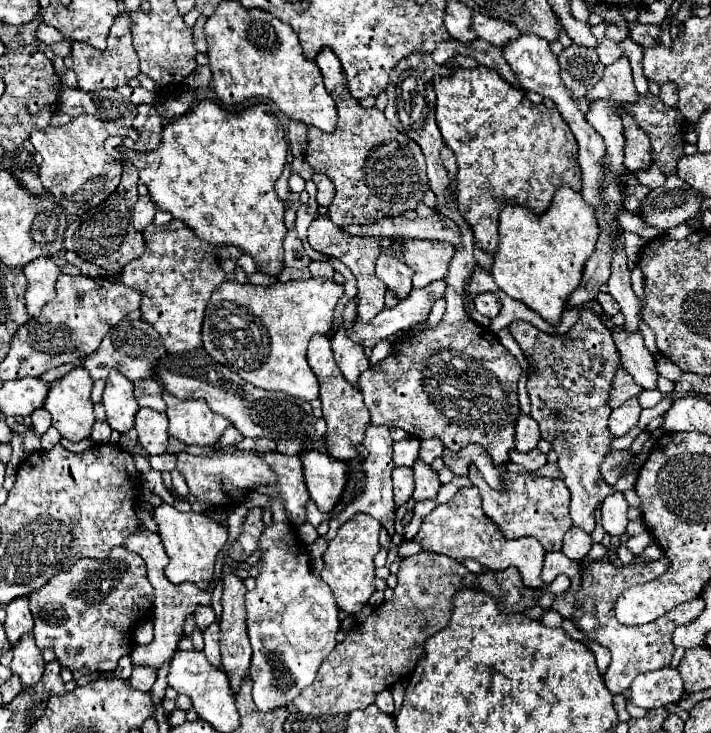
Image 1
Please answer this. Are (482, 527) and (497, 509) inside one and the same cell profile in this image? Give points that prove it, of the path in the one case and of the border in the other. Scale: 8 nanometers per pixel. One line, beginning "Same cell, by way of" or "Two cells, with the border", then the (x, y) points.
Two cells, with the border (472, 486), (479, 489), (485, 515), (499, 527), (500, 534), (505, 539), (517, 540), (521, 537), (535, 537), (535, 539), (541, 542), (546, 552)

